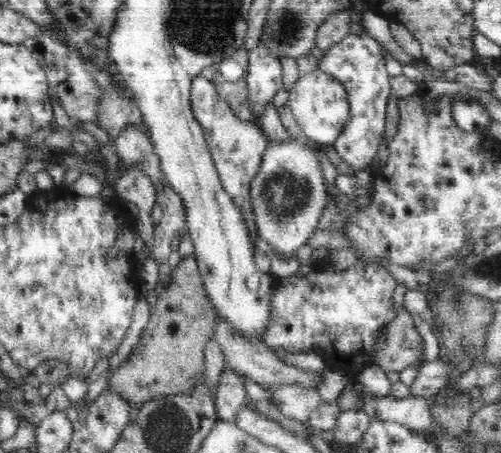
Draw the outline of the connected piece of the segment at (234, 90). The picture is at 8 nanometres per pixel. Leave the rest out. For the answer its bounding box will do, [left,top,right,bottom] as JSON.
[200,65,255,122]

